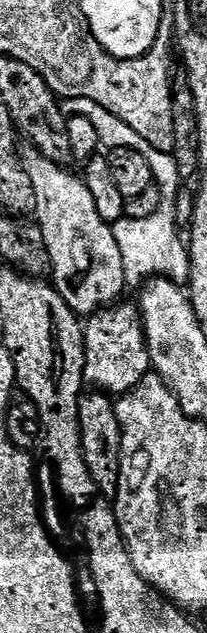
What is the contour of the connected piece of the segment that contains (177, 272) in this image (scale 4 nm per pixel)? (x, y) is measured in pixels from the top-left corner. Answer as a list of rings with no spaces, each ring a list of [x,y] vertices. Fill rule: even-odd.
[[[147,149],[143,155],[151,165],[155,187],[156,190],[159,189],[161,201],[157,211],[143,219],[124,217],[112,224],[113,236],[123,256],[125,280],[133,285],[145,278],[148,280],[157,276],[172,279],[174,283],[183,285],[188,282],[190,275],[189,252],[184,238],[179,237],[174,223],[174,213],[183,180],[181,177],[173,177],[171,169],[161,159],[161,154],[155,155],[151,149]]]

